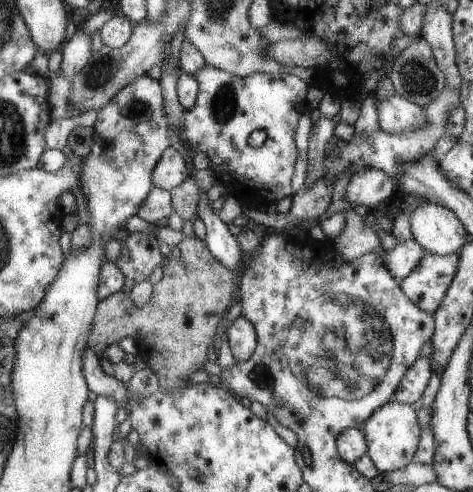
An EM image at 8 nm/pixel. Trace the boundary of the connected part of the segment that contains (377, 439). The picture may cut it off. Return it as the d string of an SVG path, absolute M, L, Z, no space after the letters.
M390 400L376 409L362 425L367 440L367 455L380 473L404 468L414 461L415 452L421 437L417 421L417 406Z

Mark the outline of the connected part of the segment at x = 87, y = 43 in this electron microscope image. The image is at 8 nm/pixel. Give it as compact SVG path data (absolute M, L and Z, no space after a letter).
M80 29L75 32L69 42L60 46L60 74L64 74L64 76L70 79L88 64L88 60L92 58L93 53L91 40L92 37L83 29Z

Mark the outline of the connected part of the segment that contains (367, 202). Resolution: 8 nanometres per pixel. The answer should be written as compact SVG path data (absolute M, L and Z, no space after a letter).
M376 167L359 168L346 190L346 198L352 209L360 212L376 209L397 189L396 180Z

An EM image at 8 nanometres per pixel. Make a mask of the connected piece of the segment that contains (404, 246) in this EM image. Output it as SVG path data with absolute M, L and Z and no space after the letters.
M413 238L399 242L396 248L388 253L386 268L399 282L414 272L425 257L425 250Z

